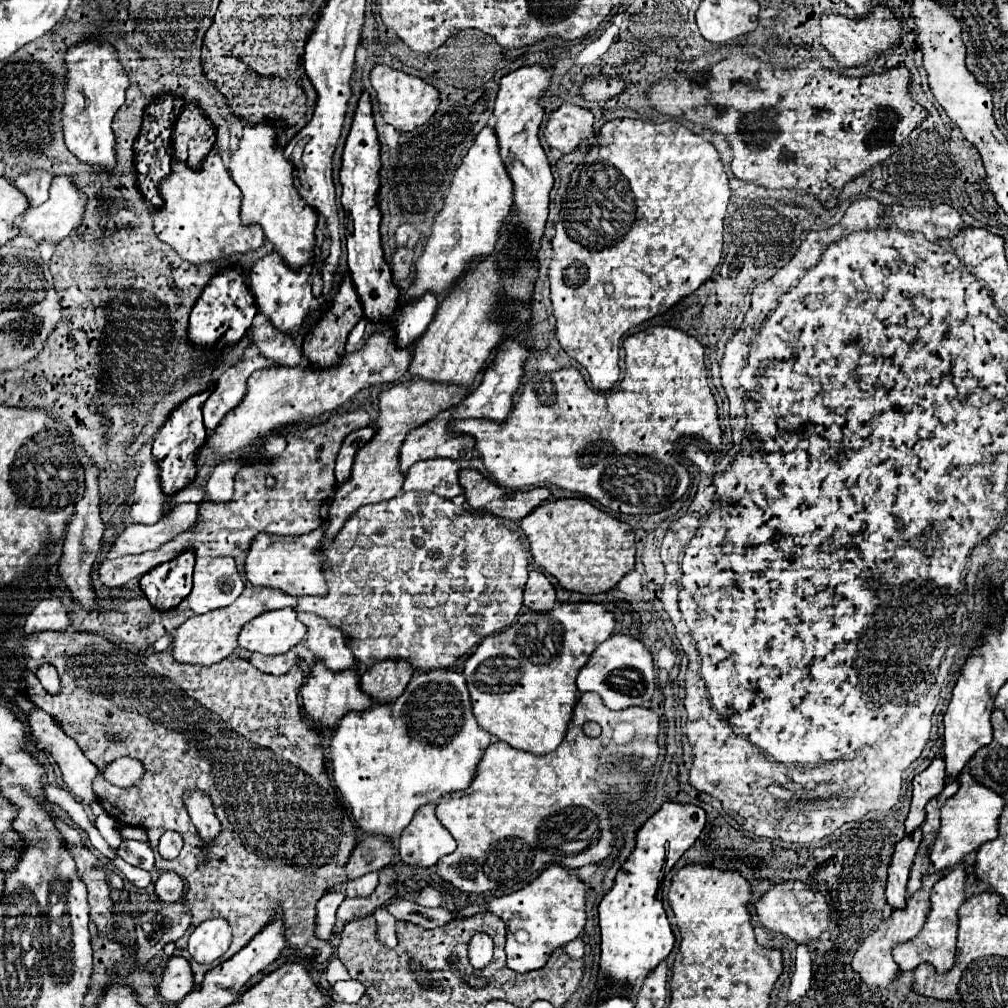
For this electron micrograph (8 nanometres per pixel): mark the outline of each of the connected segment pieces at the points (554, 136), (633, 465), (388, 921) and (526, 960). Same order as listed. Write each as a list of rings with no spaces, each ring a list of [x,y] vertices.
[[[563,104],[549,116],[543,136],[551,148],[569,154],[581,140],[593,138],[593,114],[581,106]]]
[[[657,326],[629,336],[623,342],[623,348],[625,376],[615,392],[595,392],[587,388],[577,368],[561,368],[551,374],[529,378],[527,384],[523,384],[521,394],[515,396],[505,422],[487,418],[453,420],[449,430],[475,438],[485,468],[505,488],[533,490],[537,484],[549,482],[563,490],[593,498],[605,508],[621,514],[651,514],[669,508],[689,488],[689,472],[673,456],[673,443],[677,438],[694,435],[705,439],[713,448],[721,444],[717,404],[707,386],[703,346],[677,328]]]
[[[379,908],[375,910],[375,918],[377,918],[377,924],[379,924],[379,942],[385,944],[387,948],[395,948],[397,946],[397,936],[395,936],[395,918],[385,910],[385,908]]]
[[[551,864],[531,884],[521,890],[493,898],[483,910],[497,914],[507,924],[507,966],[515,972],[531,972],[543,968],[551,952],[575,940],[585,928],[585,884],[569,870]]]

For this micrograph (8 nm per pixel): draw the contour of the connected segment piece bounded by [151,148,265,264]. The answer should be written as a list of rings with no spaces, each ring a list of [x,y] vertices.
[[[217,148],[205,156],[205,162],[199,166],[199,170],[193,170],[187,164],[175,160],[171,174],[159,184],[159,196],[163,198],[163,204],[151,210],[155,234],[187,262],[201,264],[223,256],[235,256],[257,250],[265,242],[262,228],[245,228],[241,224],[241,192],[231,180]]]

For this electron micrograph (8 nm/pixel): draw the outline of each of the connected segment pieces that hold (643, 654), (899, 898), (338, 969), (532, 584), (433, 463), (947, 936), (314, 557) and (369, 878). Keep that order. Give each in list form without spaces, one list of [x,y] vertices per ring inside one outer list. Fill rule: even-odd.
[[[615,634],[605,640],[591,654],[589,662],[581,668],[577,678],[579,692],[597,692],[609,710],[623,710],[629,706],[643,706],[655,692],[655,670],[651,652],[645,644],[633,636]]]
[[[917,828],[913,836],[905,836],[895,846],[895,852],[889,864],[889,878],[887,878],[887,902],[893,908],[905,906],[905,886],[909,880],[909,870],[911,870],[919,842],[921,842],[921,830]]]
[[[335,958],[335,960],[331,960],[331,962],[329,962],[329,966],[327,966],[325,974],[327,974],[329,986],[333,986],[333,984],[335,984],[335,982],[339,982],[339,980],[347,980],[347,978],[349,978],[349,974],[347,974],[345,966],[339,962],[339,958]]]
[[[529,572],[529,580],[525,586],[525,606],[531,610],[551,610],[555,606],[555,588],[543,572]]]
[[[433,458],[433,460],[423,460],[417,462],[409,468],[407,476],[405,476],[405,484],[403,490],[415,490],[415,492],[433,492],[437,494],[437,484],[439,484],[439,492],[443,490],[445,494],[453,494],[459,492],[461,494],[461,486],[459,486],[459,466],[453,460],[447,458]]]
[[[963,864],[951,868],[945,874],[945,878],[941,878],[935,884],[935,888],[931,890],[931,912],[929,912],[919,936],[915,936],[913,940],[909,940],[905,944],[897,944],[893,948],[893,958],[899,964],[901,972],[915,970],[923,962],[933,964],[937,968],[937,972],[947,972],[949,968],[953,968],[953,964],[955,964],[955,942],[957,942],[957,922],[959,922],[957,910],[965,902],[963,886],[965,886]]]
[[[317,528],[303,536],[273,536],[273,534],[257,534],[251,542],[245,560],[245,576],[253,586],[269,586],[277,588],[289,596],[325,596],[327,586],[323,578],[321,560],[323,556],[315,552],[317,544],[321,542],[323,528]]]
[[[369,872],[361,878],[353,878],[347,882],[347,896],[349,898],[357,898],[357,896],[369,896],[375,886],[377,886],[377,878],[379,874],[377,872]]]

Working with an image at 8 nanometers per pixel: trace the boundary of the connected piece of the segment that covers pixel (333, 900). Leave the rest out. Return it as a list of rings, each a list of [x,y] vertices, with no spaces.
[[[329,890],[319,902],[317,902],[317,916],[315,916],[315,936],[329,942],[335,926],[335,912],[337,906],[343,902],[343,894],[337,890]]]

